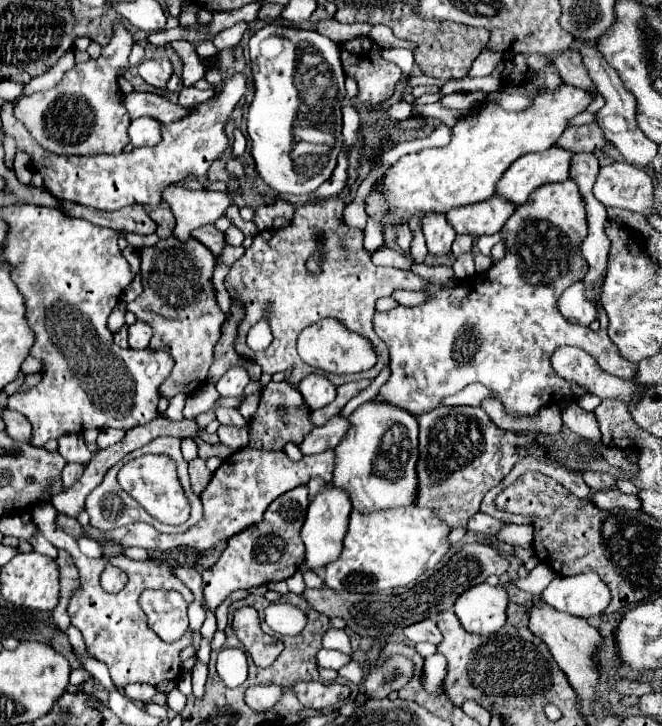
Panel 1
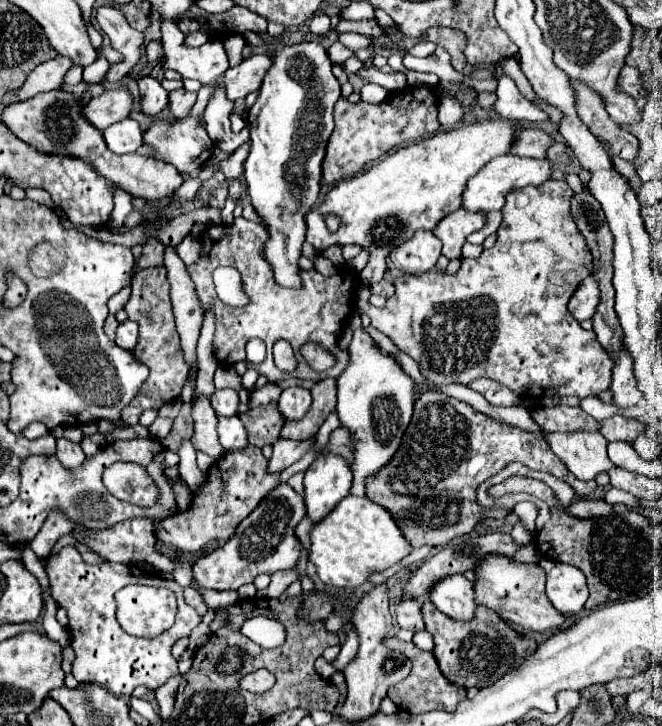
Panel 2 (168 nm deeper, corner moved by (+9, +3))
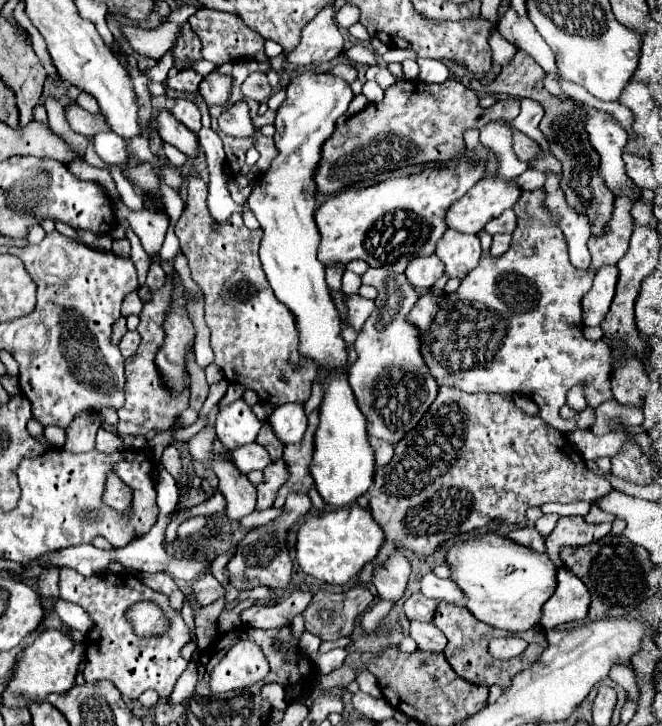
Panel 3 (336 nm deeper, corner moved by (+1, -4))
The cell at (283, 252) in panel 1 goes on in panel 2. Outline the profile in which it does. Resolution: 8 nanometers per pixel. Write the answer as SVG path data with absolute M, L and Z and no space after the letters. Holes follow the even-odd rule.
M242 216L236 218L232 226L210 226L204 232L200 260L192 268L188 268L188 272L196 284L196 292L198 292L198 298L202 302L202 308L206 310L208 306L212 306L216 312L216 332L214 332L214 344L212 344L214 354L224 364L236 364L240 360L246 360L246 352L244 352L246 342L250 338L260 338L266 342L266 348L268 348L266 360L260 364L248 362L248 368L256 368L260 374L268 376L270 382L274 382L274 380L284 378L284 372L280 372L272 360L272 344L276 340L286 340L286 342L290 342L296 358L300 360L302 380L320 382L324 378L340 376L340 372L344 372L344 366L348 366L348 348L340 348L338 338L344 332L346 320L354 312L350 308L350 304L352 302L356 304L358 284L356 284L354 272L342 270L344 274L338 272L334 276L322 276L316 270L302 270L300 272L300 280L302 280L300 288L282 288L280 284L276 284L272 266L264 258L266 242L268 242L268 232L262 226L248 222ZM218 266L234 266L242 274L244 290L250 296L248 306L232 308L232 306L226 306L216 296L212 272ZM306 340L322 344L326 350L330 350L338 358L338 364L326 372L310 370L310 366L306 366L304 358L300 356L300 346Z

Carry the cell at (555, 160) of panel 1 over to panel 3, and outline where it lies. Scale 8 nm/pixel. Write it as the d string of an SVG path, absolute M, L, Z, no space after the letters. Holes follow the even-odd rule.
M496 177L482 179L448 207L446 225L458 233L478 235L488 221L510 209L520 195L522 191L512 181L500 181Z

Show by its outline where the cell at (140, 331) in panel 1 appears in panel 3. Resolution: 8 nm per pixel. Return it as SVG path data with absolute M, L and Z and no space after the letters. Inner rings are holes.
M128 331L128 333L122 337L122 341L120 341L118 347L120 347L120 351L122 351L124 357L132 357L132 355L136 353L138 345L140 345L140 335L138 335L138 331Z

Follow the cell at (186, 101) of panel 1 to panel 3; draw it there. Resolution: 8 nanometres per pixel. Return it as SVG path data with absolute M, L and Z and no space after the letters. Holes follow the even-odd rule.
M176 99L174 107L172 107L172 115L182 123L186 125L190 131L198 133L202 129L202 123L200 123L200 109L196 107L194 101L190 99Z

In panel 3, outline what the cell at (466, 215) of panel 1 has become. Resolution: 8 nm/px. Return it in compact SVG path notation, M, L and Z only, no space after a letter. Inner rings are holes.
M446 231L436 245L436 255L446 265L444 275L450 279L464 279L480 261L482 247L478 235L462 235L458 231Z

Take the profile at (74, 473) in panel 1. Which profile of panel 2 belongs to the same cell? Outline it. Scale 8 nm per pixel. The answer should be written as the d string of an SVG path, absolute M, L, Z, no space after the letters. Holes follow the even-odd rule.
M66 438L58 440L56 458L60 460L60 464L64 464L64 468L78 468L86 460L80 444L74 444L74 442L66 440Z

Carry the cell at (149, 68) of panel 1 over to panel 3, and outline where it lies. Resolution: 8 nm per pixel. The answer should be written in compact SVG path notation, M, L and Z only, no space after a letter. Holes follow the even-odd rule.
M168 111L160 113L160 117L158 117L158 133L160 133L164 143L174 145L188 159L196 159L198 157L198 153L200 153L198 137L192 131L188 131L186 127L182 127L182 123L178 123L172 113L168 113Z

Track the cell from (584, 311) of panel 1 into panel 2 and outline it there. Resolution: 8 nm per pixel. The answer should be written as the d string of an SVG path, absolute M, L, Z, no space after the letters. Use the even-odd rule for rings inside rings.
M588 276L588 278L576 288L576 292L572 294L572 298L570 298L570 302L568 302L568 310L572 312L572 316L574 316L578 322L588 320L588 318L594 314L594 310L596 310L596 306L598 306L598 294L600 294L600 290L598 290L598 282L596 282L594 276Z

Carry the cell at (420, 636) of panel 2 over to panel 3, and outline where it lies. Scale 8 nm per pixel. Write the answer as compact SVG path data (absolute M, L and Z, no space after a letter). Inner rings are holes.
M410 621L410 637L418 643L418 649L422 651L434 651L440 653L446 647L446 637L434 623L418 623Z

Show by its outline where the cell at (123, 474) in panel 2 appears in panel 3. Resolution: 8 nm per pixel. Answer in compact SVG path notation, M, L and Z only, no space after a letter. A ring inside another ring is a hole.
M110 471L104 483L104 505L112 507L118 513L130 513L132 511L132 489L124 485L124 481Z

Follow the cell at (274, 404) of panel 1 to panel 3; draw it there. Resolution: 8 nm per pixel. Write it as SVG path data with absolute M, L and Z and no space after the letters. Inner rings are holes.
M266 423L266 425L262 425L262 429L260 429L260 433L258 433L256 443L260 443L260 445L270 453L270 457L272 457L272 459L280 459L280 457L282 457L282 449L284 449L284 445L276 439L276 435L272 433L272 429L270 429L270 425L268 425L268 423Z

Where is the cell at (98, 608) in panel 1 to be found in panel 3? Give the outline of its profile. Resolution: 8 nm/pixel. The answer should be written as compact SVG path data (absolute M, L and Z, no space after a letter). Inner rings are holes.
M60 569L60 597L64 601L76 603L86 609L94 621L94 627L86 635L86 667L84 679L86 683L96 683L100 679L112 681L124 699L138 699L146 689L154 689L160 693L160 699L168 699L178 677L186 669L186 661L180 655L180 649L190 641L190 631L182 617L170 607L168 597L158 593L158 605L164 611L170 627L158 637L138 637L132 631L132 623L124 617L132 603L154 599L150 587L146 587L136 577L122 577L114 573L84 577L74 569Z

